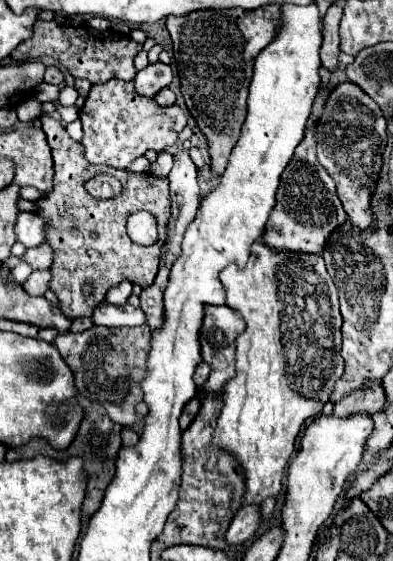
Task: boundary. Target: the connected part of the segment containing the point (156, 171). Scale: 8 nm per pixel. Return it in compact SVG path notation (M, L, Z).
M163 151L163 153L159 153L157 163L151 167L151 175L153 177L167 177L171 171L171 165L173 165L173 157L167 151Z

